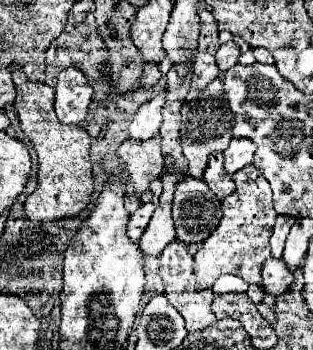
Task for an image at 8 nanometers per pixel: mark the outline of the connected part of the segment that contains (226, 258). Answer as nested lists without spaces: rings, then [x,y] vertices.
[[[248,165],[244,169],[240,169],[238,173],[232,175],[234,183],[236,183],[236,191],[222,199],[222,219],[218,229],[214,229],[214,233],[200,245],[198,253],[194,255],[194,275],[196,275],[196,283],[202,289],[208,289],[214,285],[214,279],[220,273],[238,273],[246,283],[254,283],[260,285],[262,283],[262,263],[266,259],[270,259],[270,231],[274,227],[274,223],[270,223],[270,219],[276,219],[276,211],[272,207],[272,189],[270,183],[266,181],[266,177],[262,175],[262,171],[258,171],[254,165]]]

